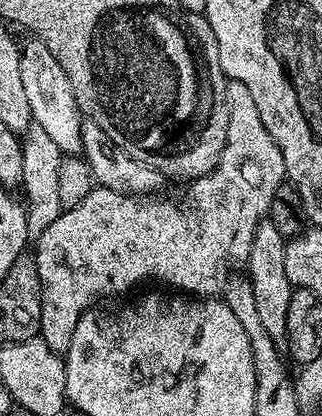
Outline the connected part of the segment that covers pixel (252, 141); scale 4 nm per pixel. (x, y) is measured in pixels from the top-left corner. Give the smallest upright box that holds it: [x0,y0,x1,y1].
[33,81,287,352]

